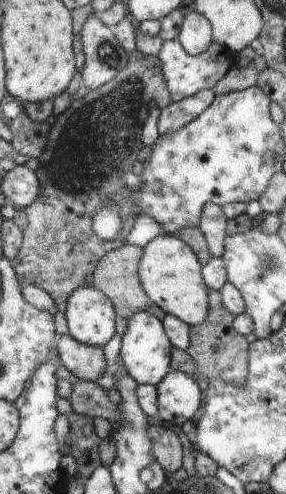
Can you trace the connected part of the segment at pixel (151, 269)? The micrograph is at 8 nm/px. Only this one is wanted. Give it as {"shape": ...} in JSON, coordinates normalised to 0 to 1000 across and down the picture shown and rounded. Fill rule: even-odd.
{"shape":[[[563,474],[542,478],[497,502],[500,516],[500,579],[514,579],[510,595],[542,611],[577,636],[619,640],[626,648],[657,656],[661,662],[703,658],[724,640],[724,579],[703,563],[703,538],[696,538],[696,522],[682,514],[675,502],[605,476]]]}

